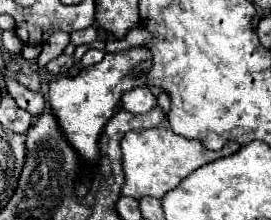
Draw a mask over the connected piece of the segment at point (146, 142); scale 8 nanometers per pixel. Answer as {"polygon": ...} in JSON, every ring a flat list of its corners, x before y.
{"polygon":[[166,125,144,131,130,131,122,137,120,147,122,147,122,169,126,175,122,195,134,199,142,199,142,197,162,199,168,191,178,187,180,181,184,181,196,169,204,167,210,161,228,157,240,149,238,143,226,143,226,147,218,151,210,151,200,141,180,137]]}

